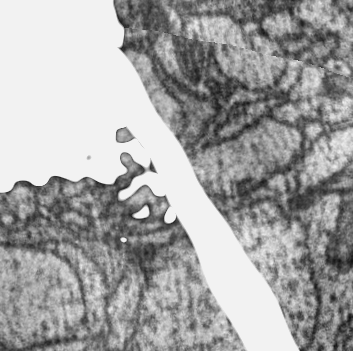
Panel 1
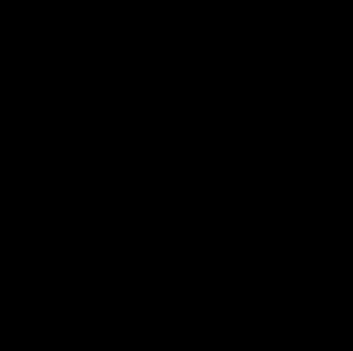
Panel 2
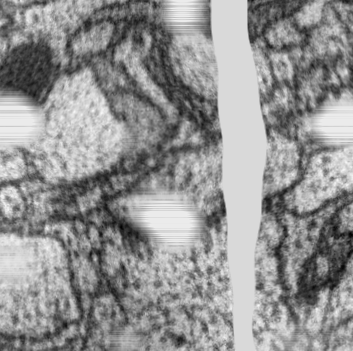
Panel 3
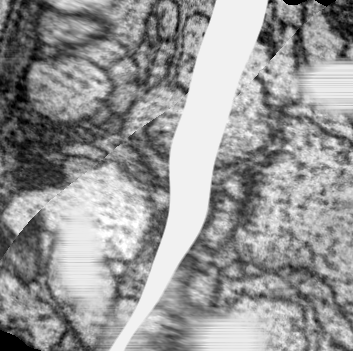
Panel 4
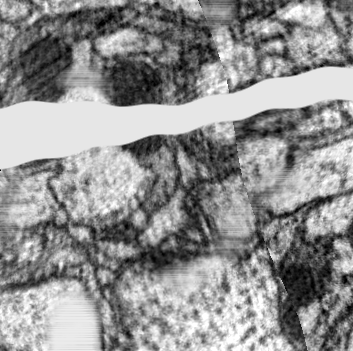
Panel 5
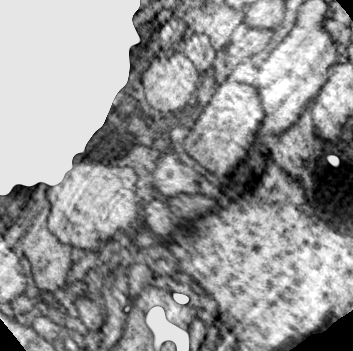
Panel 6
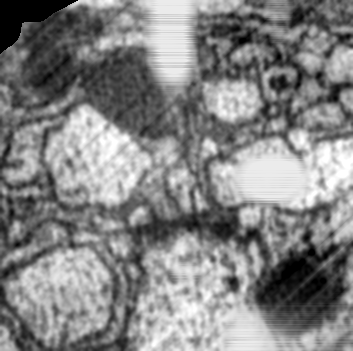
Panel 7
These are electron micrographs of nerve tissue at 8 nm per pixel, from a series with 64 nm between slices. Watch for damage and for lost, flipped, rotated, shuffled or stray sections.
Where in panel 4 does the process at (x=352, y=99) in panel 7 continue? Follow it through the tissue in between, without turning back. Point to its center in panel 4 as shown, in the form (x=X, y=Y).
(x=168, y=21)

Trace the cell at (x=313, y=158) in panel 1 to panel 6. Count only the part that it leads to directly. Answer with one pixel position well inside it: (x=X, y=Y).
(x=294, y=74)

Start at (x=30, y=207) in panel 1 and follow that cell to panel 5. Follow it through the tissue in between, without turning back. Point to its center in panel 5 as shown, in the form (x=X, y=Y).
(x=30, y=250)

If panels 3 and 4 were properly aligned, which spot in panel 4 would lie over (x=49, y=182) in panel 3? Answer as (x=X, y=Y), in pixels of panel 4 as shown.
(x=133, y=257)

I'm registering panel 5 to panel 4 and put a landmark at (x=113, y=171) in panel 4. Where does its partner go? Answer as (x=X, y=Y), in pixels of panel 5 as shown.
(x=143, y=172)

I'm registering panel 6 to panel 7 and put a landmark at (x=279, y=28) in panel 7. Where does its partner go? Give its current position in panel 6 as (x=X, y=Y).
(x=175, y=1)

